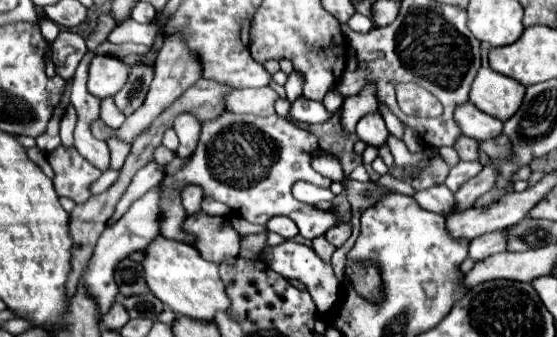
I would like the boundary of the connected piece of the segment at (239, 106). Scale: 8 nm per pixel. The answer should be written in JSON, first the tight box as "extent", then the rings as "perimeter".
{"extent":[226,86,278,116],"perimeter":[[[270,86],[266,88],[246,88],[246,90],[234,90],[226,96],[226,110],[238,112],[238,114],[258,114],[258,116],[270,116],[274,114],[274,102],[278,100],[278,92]]]}

